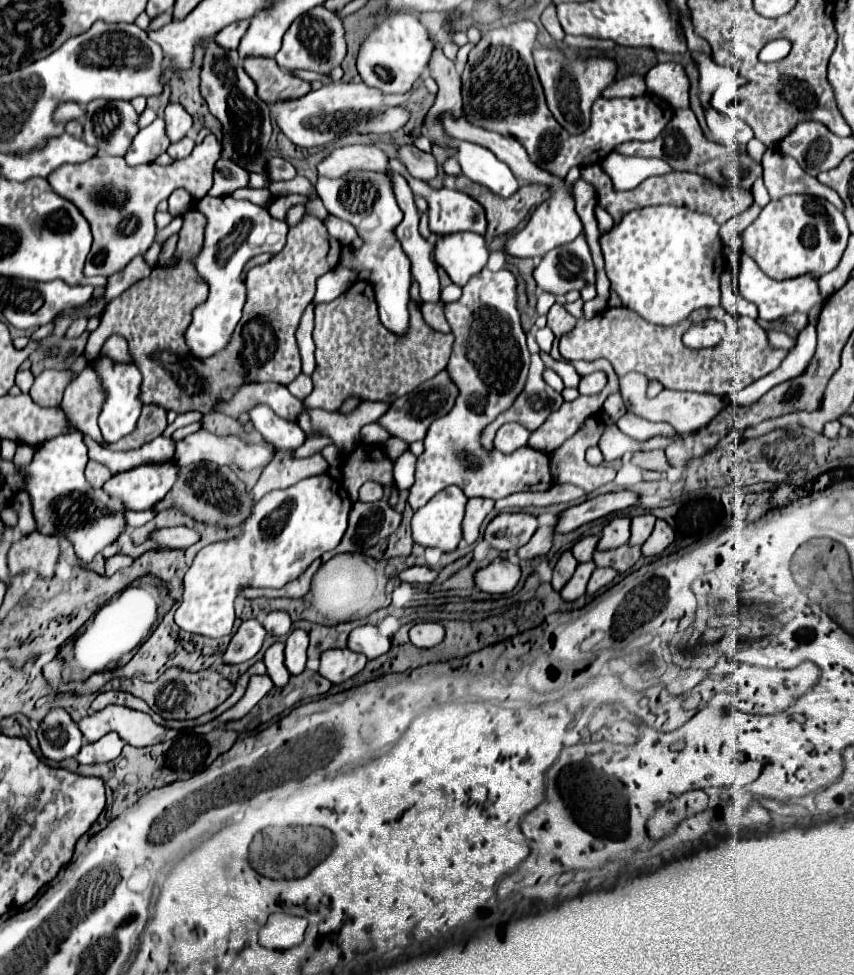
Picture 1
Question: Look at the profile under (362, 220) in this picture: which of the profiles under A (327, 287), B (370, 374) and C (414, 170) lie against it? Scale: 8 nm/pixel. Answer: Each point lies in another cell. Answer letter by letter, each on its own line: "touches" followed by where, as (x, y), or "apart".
A: touches (348, 268)
B: touches (380, 319)
C: apart

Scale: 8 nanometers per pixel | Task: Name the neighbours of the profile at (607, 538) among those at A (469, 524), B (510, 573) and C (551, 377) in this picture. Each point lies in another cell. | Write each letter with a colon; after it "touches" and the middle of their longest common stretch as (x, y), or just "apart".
A: apart
B: apart
C: apart

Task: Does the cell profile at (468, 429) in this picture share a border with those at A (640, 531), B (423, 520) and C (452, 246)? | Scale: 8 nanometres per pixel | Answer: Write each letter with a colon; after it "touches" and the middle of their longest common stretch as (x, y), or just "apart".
A: apart
B: touches (440, 491)
C: touches (473, 275)

